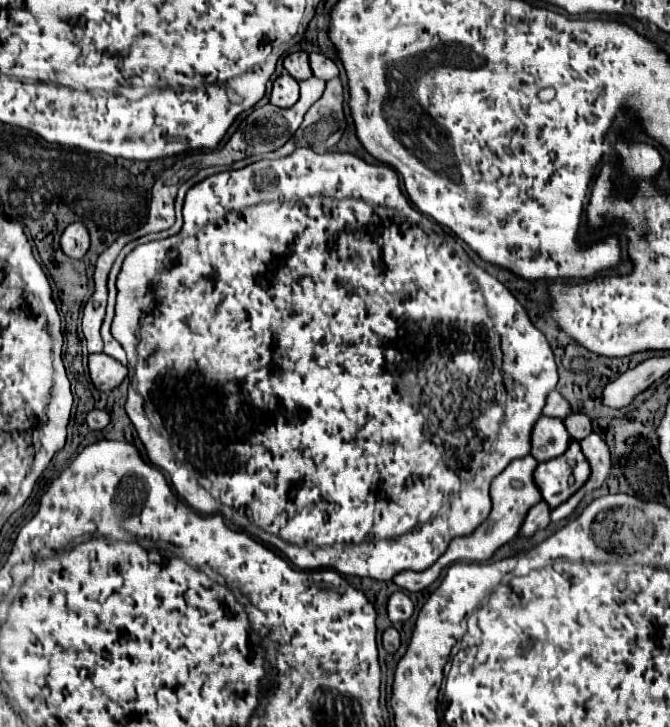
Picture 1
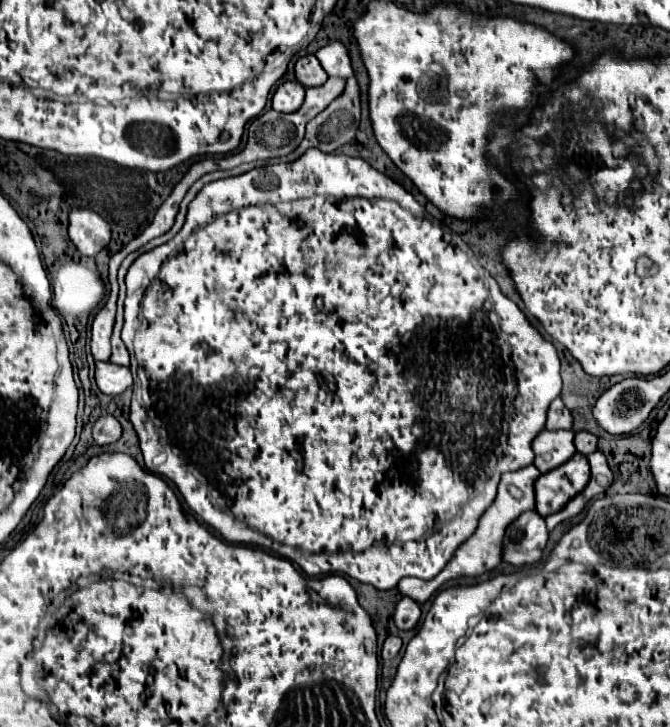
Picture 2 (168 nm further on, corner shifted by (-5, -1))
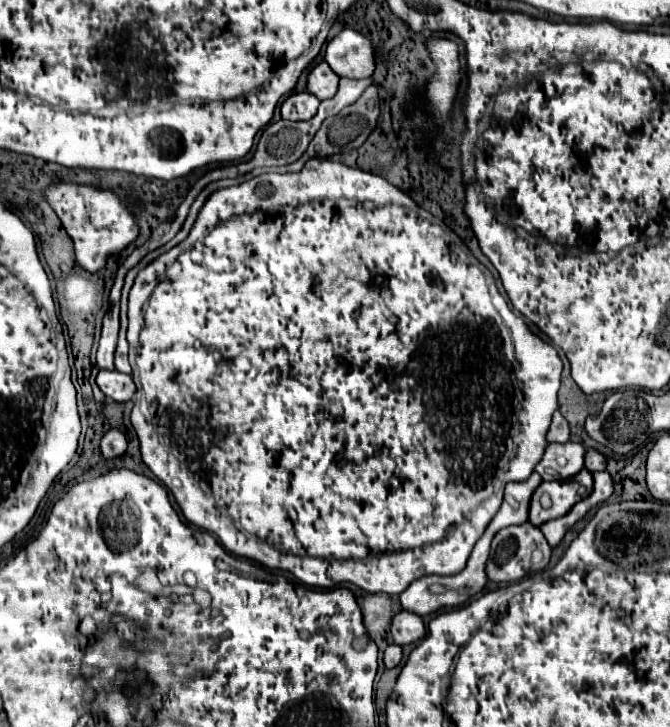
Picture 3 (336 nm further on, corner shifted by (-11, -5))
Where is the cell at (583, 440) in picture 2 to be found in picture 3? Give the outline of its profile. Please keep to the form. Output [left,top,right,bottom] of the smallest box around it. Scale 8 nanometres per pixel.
[585,449,607,471]

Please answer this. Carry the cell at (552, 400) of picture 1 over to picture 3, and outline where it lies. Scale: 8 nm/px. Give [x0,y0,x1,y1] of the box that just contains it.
[547,411,569,443]

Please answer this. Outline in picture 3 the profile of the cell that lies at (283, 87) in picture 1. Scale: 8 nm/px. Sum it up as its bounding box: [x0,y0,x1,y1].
[281,91,319,121]

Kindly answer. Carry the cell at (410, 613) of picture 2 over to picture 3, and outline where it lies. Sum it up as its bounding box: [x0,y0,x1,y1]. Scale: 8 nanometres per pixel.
[391,611,425,645]

